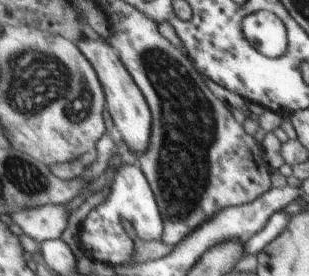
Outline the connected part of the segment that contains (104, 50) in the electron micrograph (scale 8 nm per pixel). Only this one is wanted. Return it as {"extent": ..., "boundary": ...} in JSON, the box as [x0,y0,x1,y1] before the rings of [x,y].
{"extent":[77,34,152,155],"boundary":[[[98,34],[97,37],[83,36],[77,44],[80,51],[93,63],[93,68],[96,68],[97,76],[100,76],[101,84],[104,85],[114,133],[119,134],[125,146],[141,155],[148,148],[152,114],[139,85],[133,80],[132,73],[125,68],[120,56],[113,52],[113,47],[103,37]]]}

